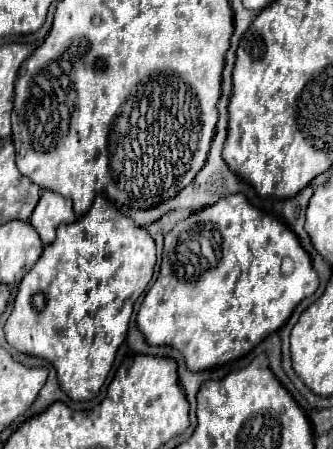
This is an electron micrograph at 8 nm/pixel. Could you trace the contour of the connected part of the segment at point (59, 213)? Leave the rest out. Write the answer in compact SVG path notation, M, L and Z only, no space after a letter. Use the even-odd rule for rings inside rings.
M43 191L33 215L31 225L39 233L43 245L49 245L55 239L55 229L59 223L73 223L73 203L71 199L57 195L53 191Z

